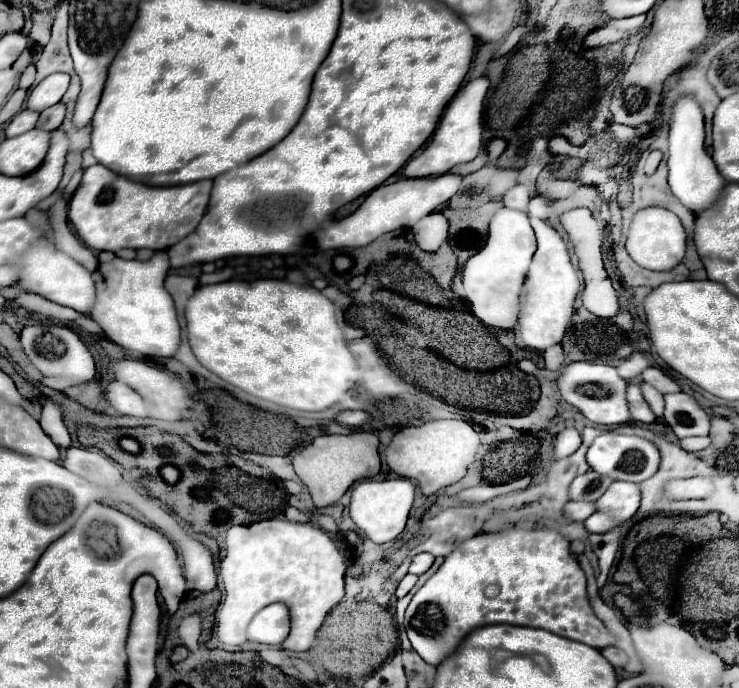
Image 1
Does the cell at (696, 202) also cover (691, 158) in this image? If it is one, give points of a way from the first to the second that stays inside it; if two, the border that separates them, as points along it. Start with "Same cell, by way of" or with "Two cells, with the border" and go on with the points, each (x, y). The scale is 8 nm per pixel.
Same cell, by way of (690, 195)

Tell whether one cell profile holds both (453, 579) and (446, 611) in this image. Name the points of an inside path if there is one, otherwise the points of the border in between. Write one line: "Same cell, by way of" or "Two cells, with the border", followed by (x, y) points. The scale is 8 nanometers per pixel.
Same cell, by way of (445, 595)

